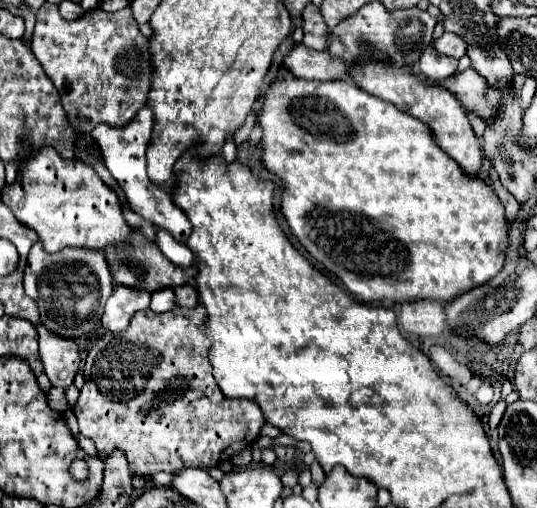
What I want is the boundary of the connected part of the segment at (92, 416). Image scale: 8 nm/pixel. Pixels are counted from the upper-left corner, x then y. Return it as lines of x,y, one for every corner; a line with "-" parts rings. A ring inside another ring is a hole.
200,304
196,308
176,308
162,314
140,310
126,330
106,332
94,342
84,366
86,382
72,410
78,418
80,432
94,440
102,458
118,446
126,452
134,476
152,476
156,472
174,474
186,466
214,468
256,442
266,424
262,410
252,400
230,400
218,390
208,360
210,342
206,342
206,336
202,334
204,316

